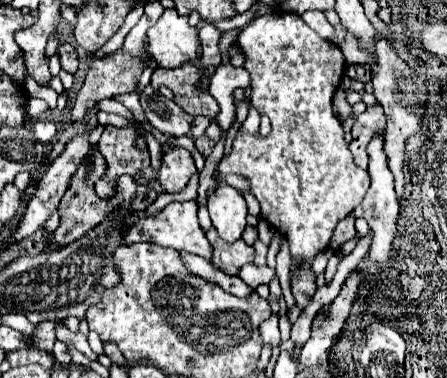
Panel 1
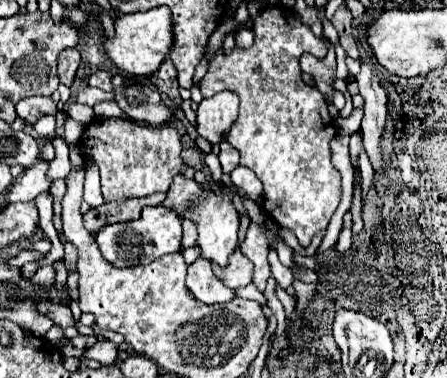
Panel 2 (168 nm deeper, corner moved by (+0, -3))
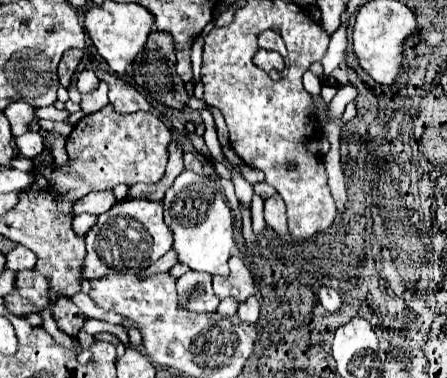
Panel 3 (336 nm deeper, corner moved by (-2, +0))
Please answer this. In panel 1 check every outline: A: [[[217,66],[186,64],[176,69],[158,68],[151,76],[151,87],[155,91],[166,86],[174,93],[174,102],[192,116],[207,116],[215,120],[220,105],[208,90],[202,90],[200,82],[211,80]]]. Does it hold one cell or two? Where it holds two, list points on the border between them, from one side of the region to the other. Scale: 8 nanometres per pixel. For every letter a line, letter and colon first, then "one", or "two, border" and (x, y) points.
A: one

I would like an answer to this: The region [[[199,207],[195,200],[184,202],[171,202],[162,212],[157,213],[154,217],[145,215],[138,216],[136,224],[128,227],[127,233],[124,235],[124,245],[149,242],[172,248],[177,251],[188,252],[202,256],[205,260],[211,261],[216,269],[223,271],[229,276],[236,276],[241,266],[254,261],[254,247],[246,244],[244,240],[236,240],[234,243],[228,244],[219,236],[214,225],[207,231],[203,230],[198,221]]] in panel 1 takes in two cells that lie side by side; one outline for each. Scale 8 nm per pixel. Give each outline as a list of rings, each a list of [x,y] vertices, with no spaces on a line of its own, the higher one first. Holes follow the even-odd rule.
[[[195,200],[184,202],[171,202],[162,212],[157,213],[154,217],[145,215],[138,216],[136,224],[128,227],[127,233],[124,235],[124,245],[149,242],[172,248],[177,251],[188,252],[202,256],[205,260],[211,261],[213,256],[213,247],[208,240],[205,230],[200,226],[198,221],[199,207]]]
[[[214,225],[205,231],[205,234],[213,247],[211,263],[225,274],[236,276],[241,266],[254,261],[254,247],[246,244],[244,240],[239,239],[228,244],[219,236]]]

